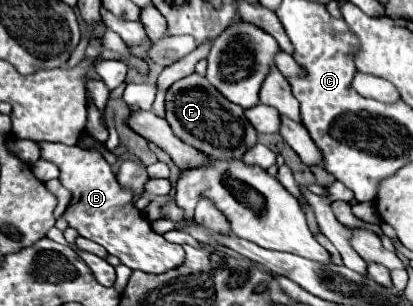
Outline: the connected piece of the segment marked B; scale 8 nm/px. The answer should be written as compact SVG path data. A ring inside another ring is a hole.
M40 142L40 156L52 161L60 169L60 183L72 191L72 201L64 219L78 235L100 243L110 255L116 255L126 267L144 273L166 273L184 263L182 245L168 243L162 235L154 233L150 221L142 213L128 213L134 207L132 193L124 193L116 185L116 173L106 163L98 149L74 149L61 143Z

